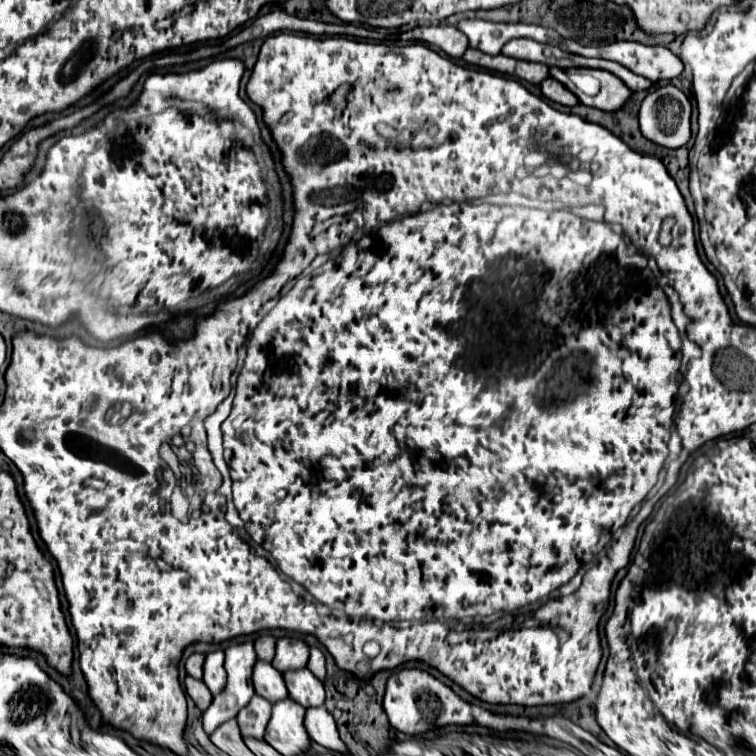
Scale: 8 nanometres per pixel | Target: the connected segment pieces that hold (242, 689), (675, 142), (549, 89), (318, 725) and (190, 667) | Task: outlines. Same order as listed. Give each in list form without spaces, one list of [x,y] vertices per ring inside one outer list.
[[[242,642],[226,648],[224,668],[228,672],[228,684],[222,694],[214,696],[210,708],[202,714],[206,734],[212,734],[220,724],[236,714],[250,702],[254,696],[252,686],[252,668],[256,664],[256,652],[252,642]]]
[[[662,86],[644,98],[644,102],[640,106],[640,114],[638,114],[640,130],[650,142],[676,150],[676,148],[682,148],[692,136],[690,114],[692,114],[692,106],[690,106],[690,100],[686,98],[686,94],[676,86]]]
[[[548,78],[548,80],[544,80],[542,84],[540,84],[540,90],[542,90],[542,94],[548,98],[548,100],[552,100],[552,102],[558,102],[558,104],[564,104],[564,106],[576,106],[576,104],[580,104],[580,100],[566,88],[566,86],[562,86],[558,80],[554,80],[554,78]]]
[[[324,706],[306,710],[306,730],[308,730],[310,738],[314,742],[318,742],[320,746],[324,746],[332,752],[340,752],[340,754],[348,752],[344,740],[338,734],[334,718],[330,716],[330,712],[326,712]]]
[[[192,654],[188,660],[186,660],[186,672],[196,678],[196,680],[202,680],[202,666],[204,666],[204,654]]]

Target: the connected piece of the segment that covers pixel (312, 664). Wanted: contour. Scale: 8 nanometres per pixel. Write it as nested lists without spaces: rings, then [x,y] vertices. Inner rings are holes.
[[[312,648],[312,650],[310,650],[308,670],[310,670],[320,682],[324,682],[324,678],[326,678],[326,664],[324,664],[324,654],[322,654],[318,648]]]

